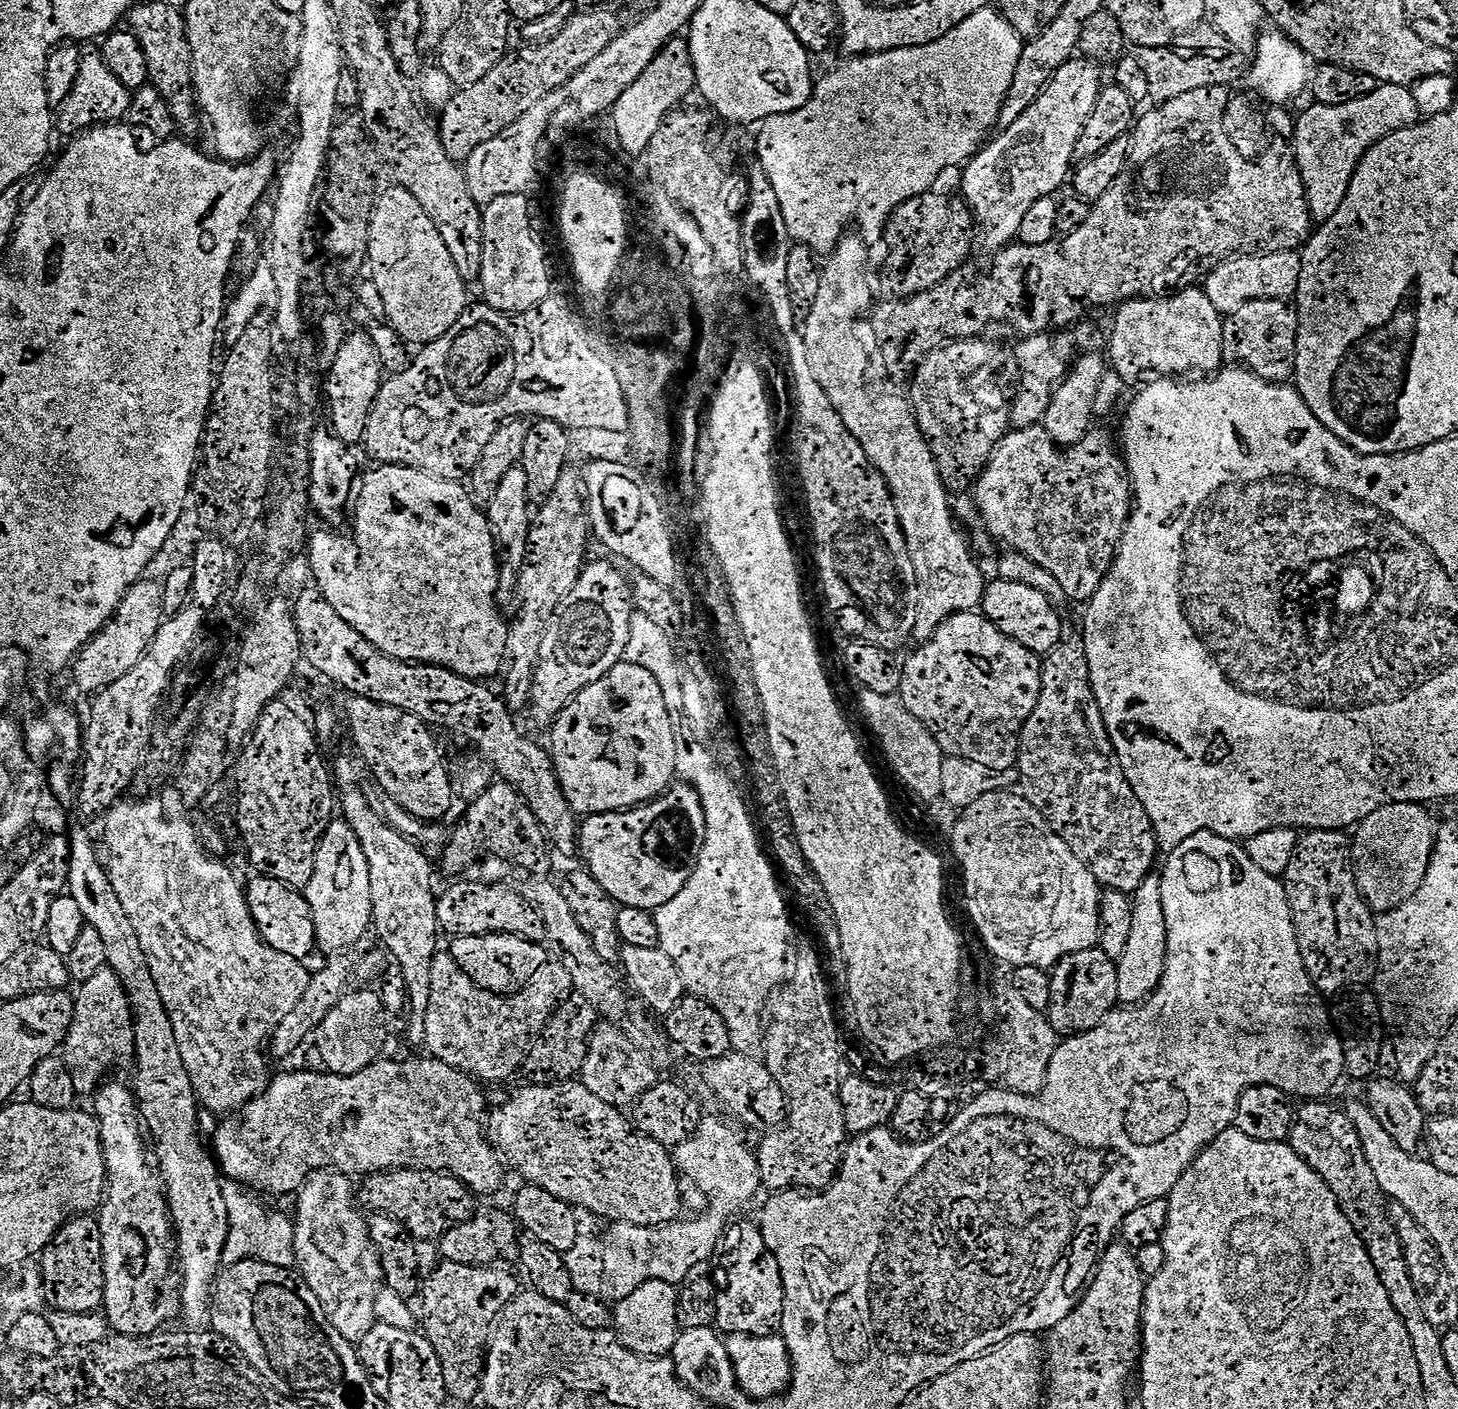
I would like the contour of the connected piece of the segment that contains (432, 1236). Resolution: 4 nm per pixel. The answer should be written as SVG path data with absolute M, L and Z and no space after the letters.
M397 1168L367 1177L368 1182L362 1188L362 1200L378 1212L385 1212L392 1220L404 1224L403 1231L417 1242L436 1242L454 1226L466 1222L477 1211L477 1197L461 1180L446 1172L430 1172L426 1168Z

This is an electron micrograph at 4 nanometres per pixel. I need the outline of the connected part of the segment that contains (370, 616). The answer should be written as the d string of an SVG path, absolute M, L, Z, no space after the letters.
M380 464L373 472L363 473L362 483L358 488L358 495L354 500L356 517L352 520L352 544L348 540L339 540L332 532L320 532L316 537L311 537L307 545L308 564L312 567L312 576L315 587L338 614L362 638L369 640L378 650L386 655L393 656L396 660L407 660L417 664L436 664L439 668L449 668L459 676L465 676L471 680L481 682L491 681L491 676L499 677L506 664L508 655L509 621L504 621L500 608L496 605L496 591L500 588L500 568L496 565L496 552L498 545L495 536L492 535L492 525L486 512L474 506L471 502L469 489L463 483L455 480L443 480L437 476L431 476L418 468L404 468L400 464Z

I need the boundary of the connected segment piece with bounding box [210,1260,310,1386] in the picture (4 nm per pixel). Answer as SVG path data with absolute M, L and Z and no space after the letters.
M243 1260L237 1264L227 1265L217 1275L216 1283L212 1289L210 1328L222 1338L229 1340L248 1359L250 1366L254 1366L254 1370L258 1370L258 1374L262 1374L264 1380L273 1386L278 1386L282 1384L281 1376L274 1373L262 1338L256 1336L256 1332L252 1332L252 1304L257 1300L258 1292L262 1286L267 1286L269 1289L286 1289L289 1292L297 1291L299 1296L305 1296L305 1293L310 1291L307 1282L292 1268L270 1266L266 1262L258 1262L257 1260Z

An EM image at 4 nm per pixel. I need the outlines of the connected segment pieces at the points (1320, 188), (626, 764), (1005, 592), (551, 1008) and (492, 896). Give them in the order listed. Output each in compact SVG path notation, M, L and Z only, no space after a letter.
M1380 86L1377 87L1377 92L1369 91L1367 94L1361 94L1355 100L1348 100L1345 104L1329 104L1325 106L1313 107L1313 112L1308 112L1296 124L1296 136L1294 132L1294 151L1296 154L1296 169L1300 172L1300 180L1304 184L1304 200L1308 204L1308 212L1316 219L1316 222L1323 222L1329 220L1333 214L1342 206L1342 202L1348 193L1350 182L1356 173L1356 167L1360 165L1361 157L1365 156L1368 152L1372 151L1373 145L1383 142L1387 136L1392 136L1395 132L1401 132L1409 123L1408 116L1404 112L1400 112L1400 92L1401 89L1396 86Z
M621 662L615 665L598 682L582 689L576 697L565 706L551 725L552 744L550 743L550 755L552 766L556 770L556 777L564 791L564 797L568 799L568 807L581 817L602 814L603 812L622 812L630 808L639 808L649 802L655 801L664 795L669 788L673 787L677 779L675 762L674 732L671 730L671 714L667 712L666 701L662 696L659 684L649 670L642 666Z
M999 578L987 585L982 605L982 614L1002 634L1014 638L1026 650L1037 654L1047 654L1061 641L1063 624L1059 614L1050 606L1046 594L1034 586L1022 586L1022 582L1010 582Z
M440 950L432 957L430 966L430 986L428 987L428 1009L424 1015L424 1044L435 1059L446 1062L446 1066L467 1072L477 1081L504 1080L515 1072L521 1071L524 1057L532 1041L540 1035L552 1013L568 999L573 991L570 974L566 974L566 966L549 962L534 974L534 978L521 992L513 992L511 996L498 996L494 992L485 992L454 962L451 951Z
M452 884L443 893L439 893L436 901L436 923L441 929L449 932L449 937L485 936L486 934L510 934L521 936L532 944L544 944L546 941L546 926L538 910L519 891L503 888L500 884Z

